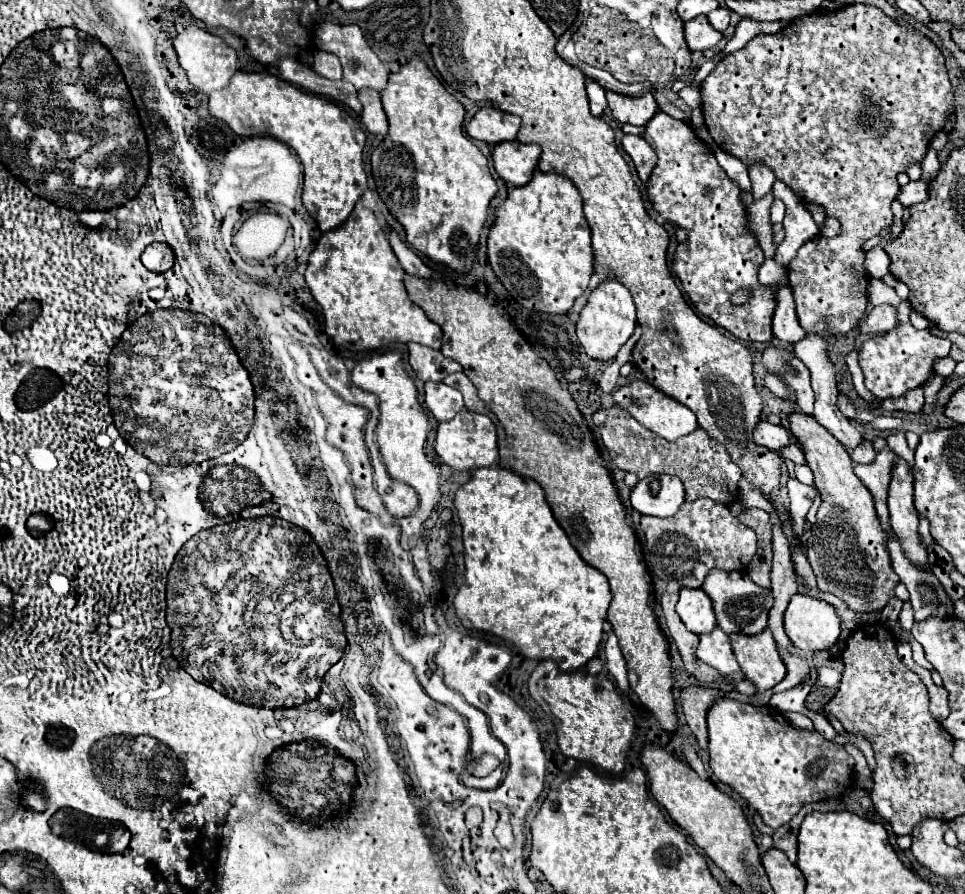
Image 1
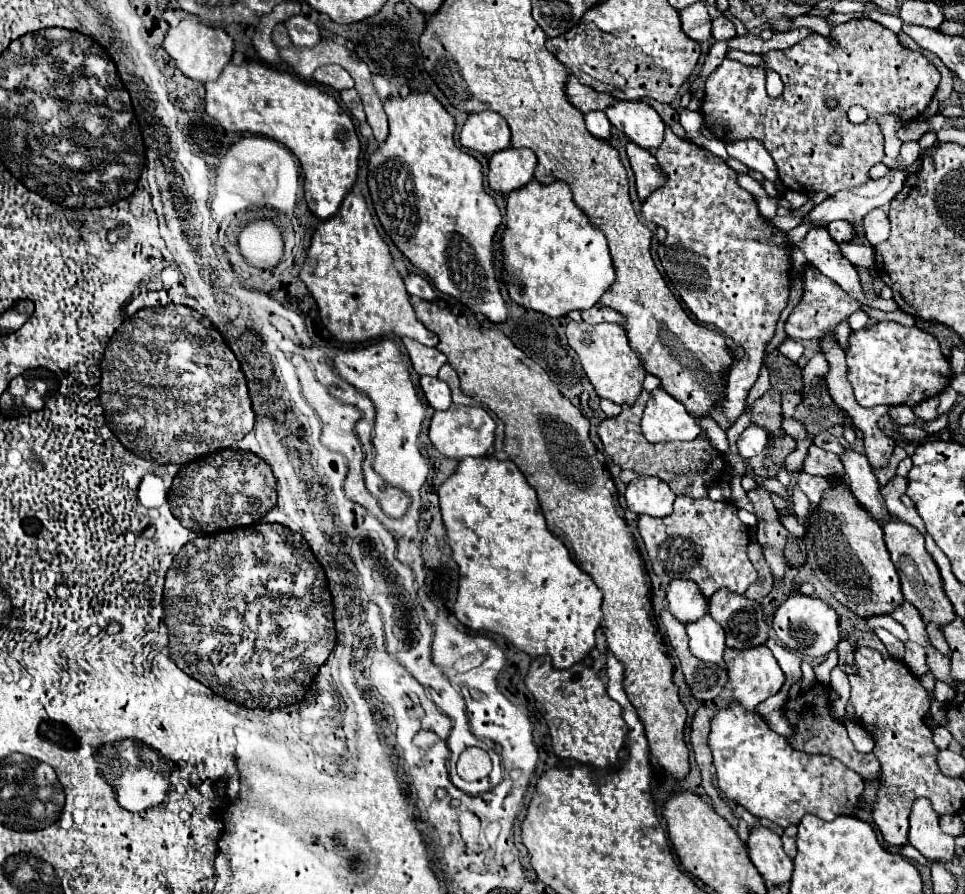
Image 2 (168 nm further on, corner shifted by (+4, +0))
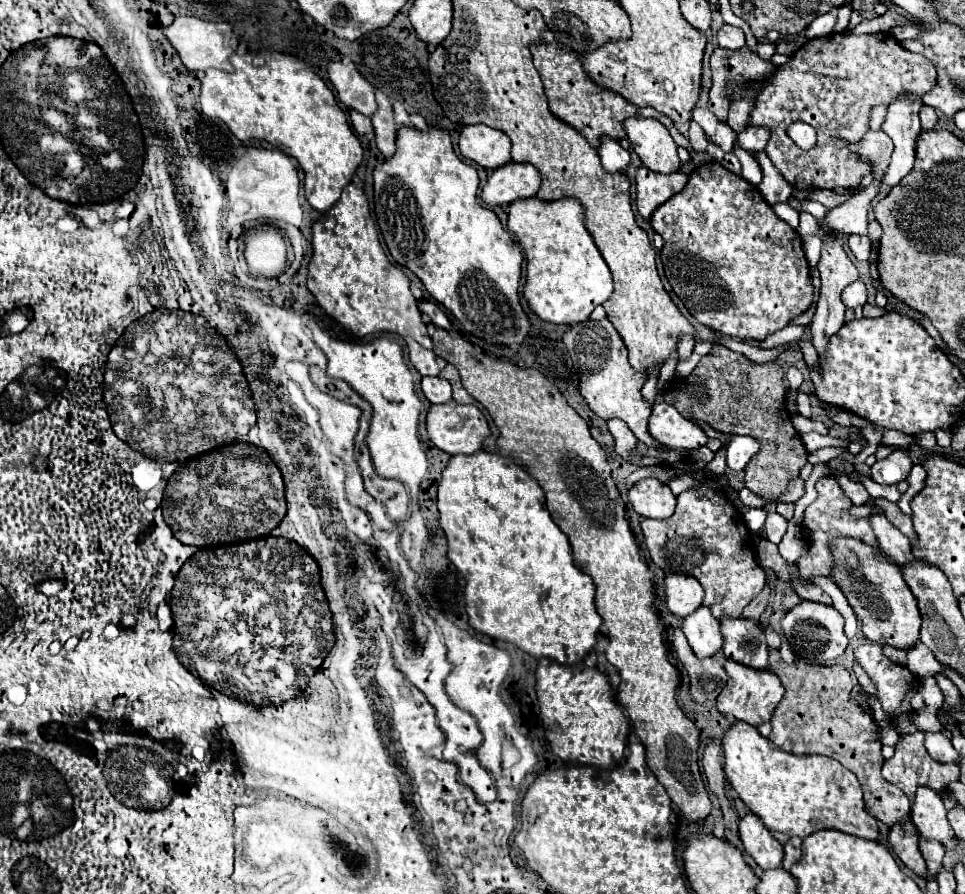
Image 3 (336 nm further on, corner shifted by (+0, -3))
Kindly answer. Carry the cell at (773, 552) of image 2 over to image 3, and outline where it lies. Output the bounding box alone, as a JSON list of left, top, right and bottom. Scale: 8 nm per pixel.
[690,344,808,500]

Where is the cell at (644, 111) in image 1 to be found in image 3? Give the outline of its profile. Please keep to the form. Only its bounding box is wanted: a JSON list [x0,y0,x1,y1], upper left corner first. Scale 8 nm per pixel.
[622,116,680,174]

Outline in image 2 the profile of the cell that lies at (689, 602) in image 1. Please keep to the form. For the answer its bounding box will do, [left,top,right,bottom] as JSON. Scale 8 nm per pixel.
[666,579,708,623]

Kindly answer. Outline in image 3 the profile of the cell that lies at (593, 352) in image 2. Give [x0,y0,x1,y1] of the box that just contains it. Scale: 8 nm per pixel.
[562,318,662,448]

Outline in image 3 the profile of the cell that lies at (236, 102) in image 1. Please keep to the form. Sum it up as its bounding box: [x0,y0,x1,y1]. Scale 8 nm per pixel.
[200,50,364,212]

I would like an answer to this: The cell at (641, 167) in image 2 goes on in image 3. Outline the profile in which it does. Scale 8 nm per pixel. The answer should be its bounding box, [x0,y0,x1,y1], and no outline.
[636,166,688,218]

